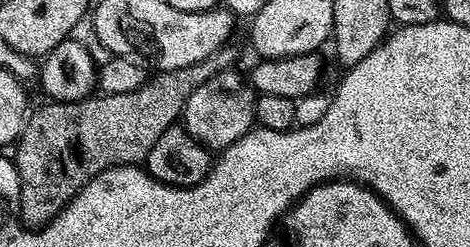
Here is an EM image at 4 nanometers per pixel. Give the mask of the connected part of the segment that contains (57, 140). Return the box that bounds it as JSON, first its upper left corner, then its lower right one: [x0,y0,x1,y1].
[16,46,237,226]

